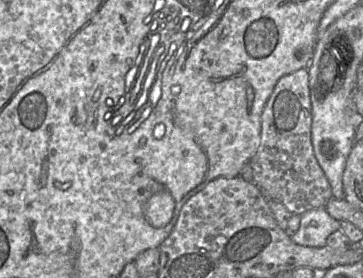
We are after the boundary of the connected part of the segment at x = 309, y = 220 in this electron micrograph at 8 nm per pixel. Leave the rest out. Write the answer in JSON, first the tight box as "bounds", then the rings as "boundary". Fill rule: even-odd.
{"bounds":[290,207,341,247],"boundary":[[[324,207],[306,211],[300,216],[300,227],[290,236],[302,246],[324,247],[328,236],[341,228],[340,221],[331,217]]]}

